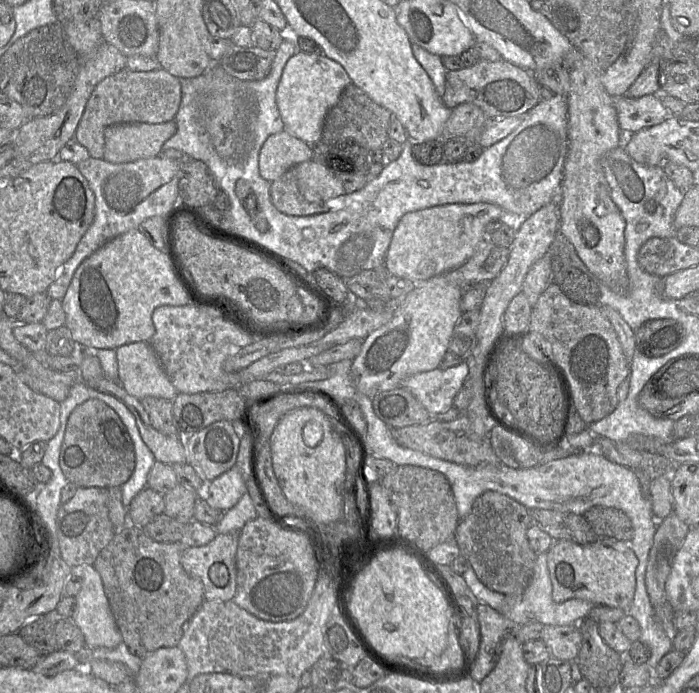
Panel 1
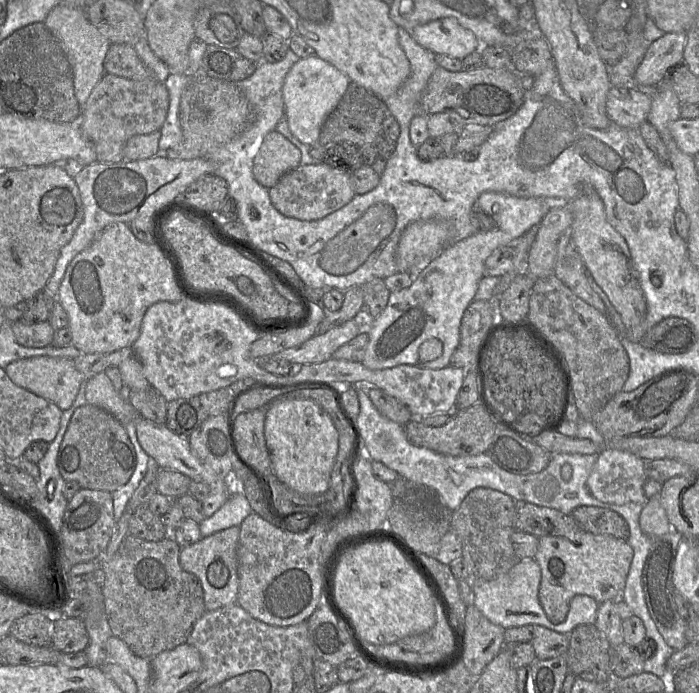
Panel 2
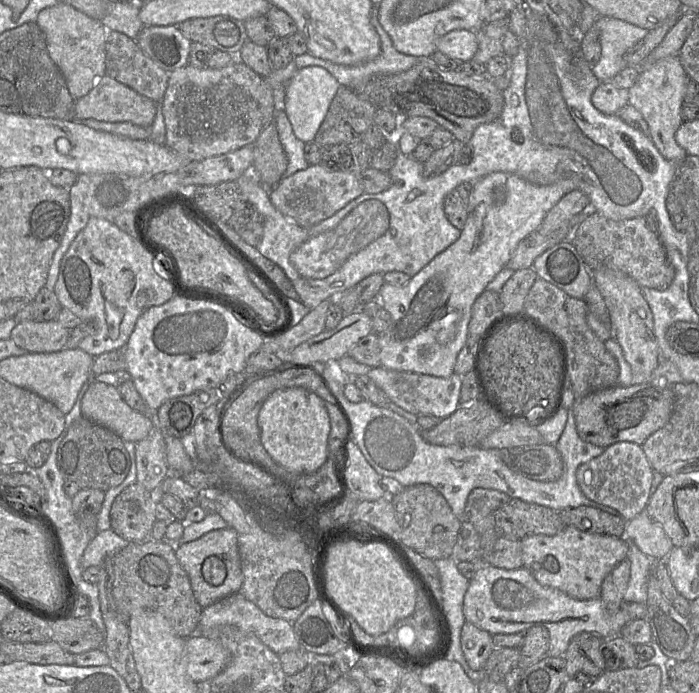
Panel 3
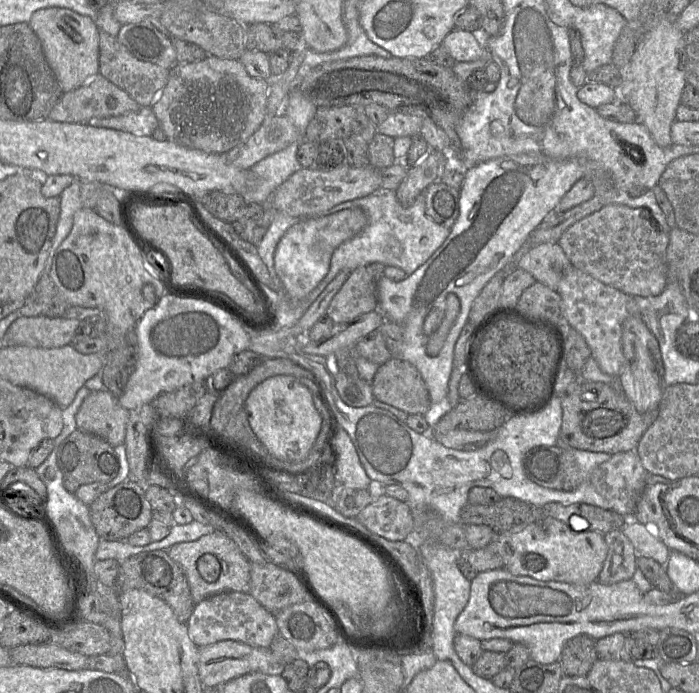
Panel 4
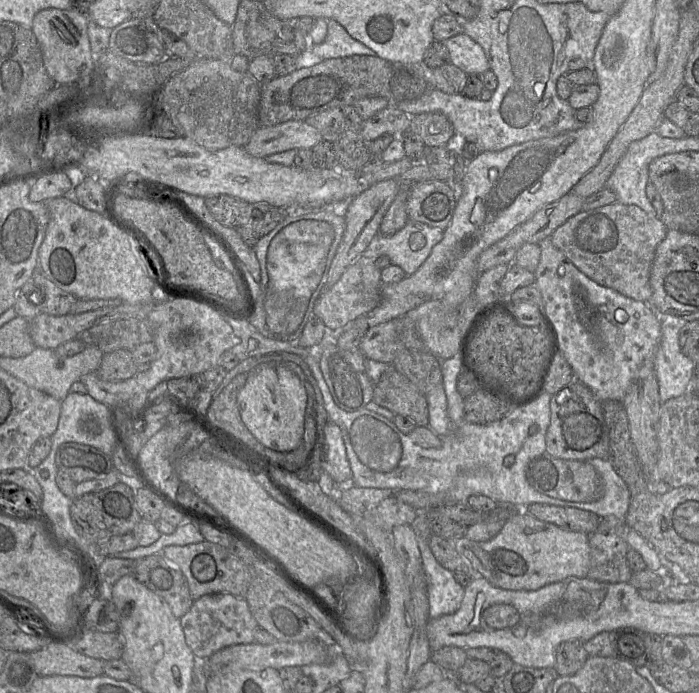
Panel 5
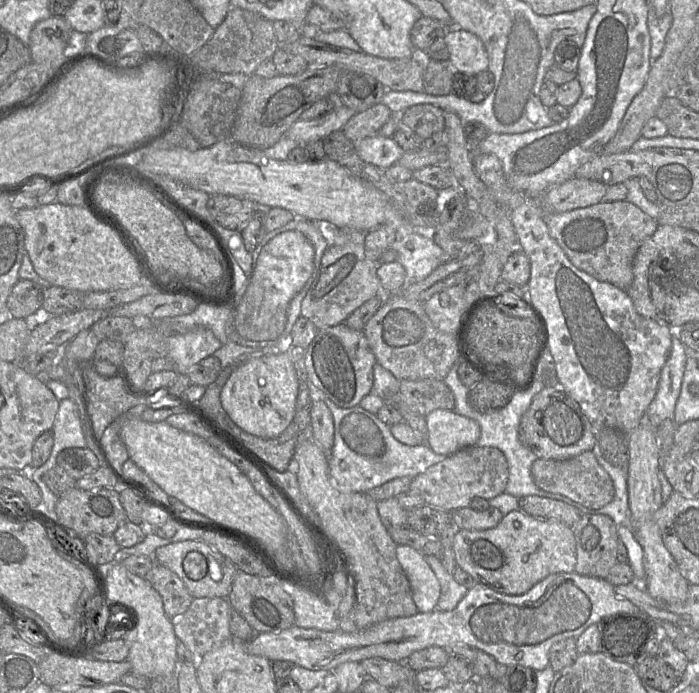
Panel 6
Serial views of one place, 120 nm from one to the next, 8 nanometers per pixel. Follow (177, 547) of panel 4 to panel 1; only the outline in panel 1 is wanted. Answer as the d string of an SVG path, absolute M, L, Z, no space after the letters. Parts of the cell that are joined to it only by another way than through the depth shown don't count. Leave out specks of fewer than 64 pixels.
M239 532L217 534L208 544L182 547L180 563L186 573L199 579L204 587L205 601L230 601L236 594L236 552Z

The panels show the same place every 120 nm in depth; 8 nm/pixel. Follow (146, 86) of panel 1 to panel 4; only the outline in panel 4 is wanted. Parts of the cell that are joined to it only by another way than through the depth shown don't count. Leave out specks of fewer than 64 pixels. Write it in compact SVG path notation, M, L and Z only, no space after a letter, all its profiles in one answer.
M98 73L80 87L63 93L47 119L54 122L87 124L95 119L120 116L139 108L139 104L127 92Z

